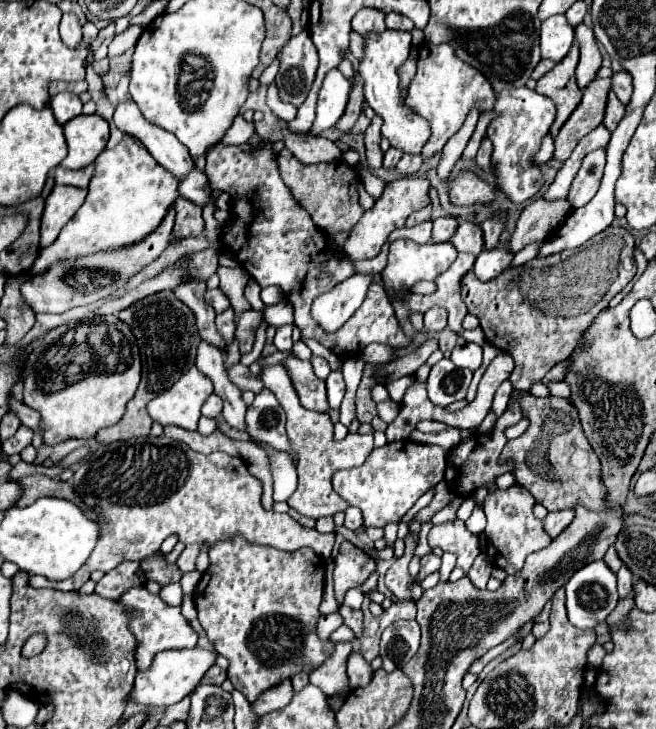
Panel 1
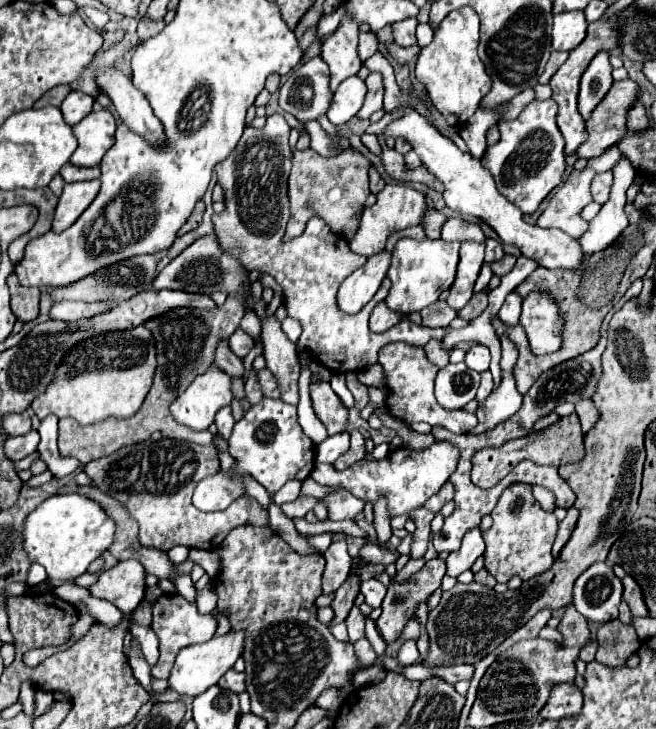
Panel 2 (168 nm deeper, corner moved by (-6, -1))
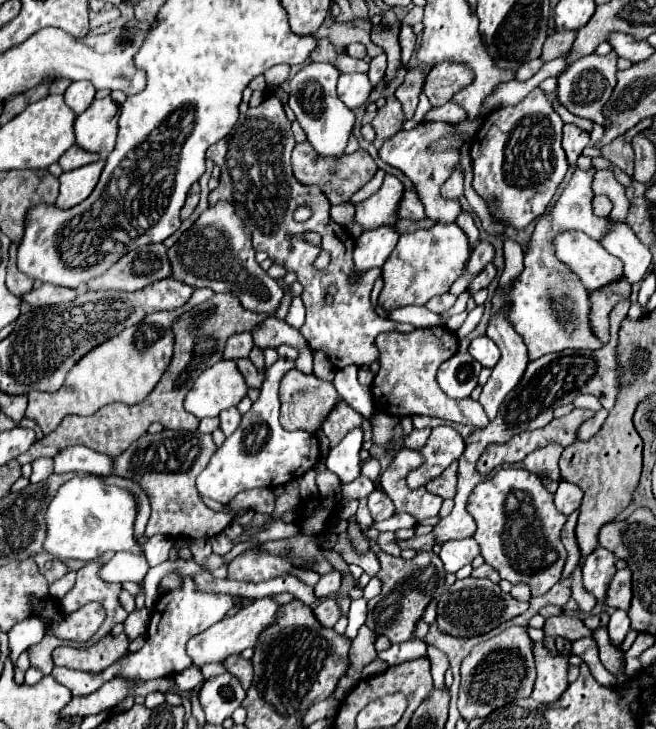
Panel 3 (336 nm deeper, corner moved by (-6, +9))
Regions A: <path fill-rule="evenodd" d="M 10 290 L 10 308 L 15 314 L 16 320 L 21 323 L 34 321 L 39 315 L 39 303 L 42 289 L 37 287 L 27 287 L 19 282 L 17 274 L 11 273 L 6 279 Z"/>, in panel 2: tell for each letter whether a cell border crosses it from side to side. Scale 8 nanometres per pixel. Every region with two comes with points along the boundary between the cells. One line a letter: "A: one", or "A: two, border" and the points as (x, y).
A: one

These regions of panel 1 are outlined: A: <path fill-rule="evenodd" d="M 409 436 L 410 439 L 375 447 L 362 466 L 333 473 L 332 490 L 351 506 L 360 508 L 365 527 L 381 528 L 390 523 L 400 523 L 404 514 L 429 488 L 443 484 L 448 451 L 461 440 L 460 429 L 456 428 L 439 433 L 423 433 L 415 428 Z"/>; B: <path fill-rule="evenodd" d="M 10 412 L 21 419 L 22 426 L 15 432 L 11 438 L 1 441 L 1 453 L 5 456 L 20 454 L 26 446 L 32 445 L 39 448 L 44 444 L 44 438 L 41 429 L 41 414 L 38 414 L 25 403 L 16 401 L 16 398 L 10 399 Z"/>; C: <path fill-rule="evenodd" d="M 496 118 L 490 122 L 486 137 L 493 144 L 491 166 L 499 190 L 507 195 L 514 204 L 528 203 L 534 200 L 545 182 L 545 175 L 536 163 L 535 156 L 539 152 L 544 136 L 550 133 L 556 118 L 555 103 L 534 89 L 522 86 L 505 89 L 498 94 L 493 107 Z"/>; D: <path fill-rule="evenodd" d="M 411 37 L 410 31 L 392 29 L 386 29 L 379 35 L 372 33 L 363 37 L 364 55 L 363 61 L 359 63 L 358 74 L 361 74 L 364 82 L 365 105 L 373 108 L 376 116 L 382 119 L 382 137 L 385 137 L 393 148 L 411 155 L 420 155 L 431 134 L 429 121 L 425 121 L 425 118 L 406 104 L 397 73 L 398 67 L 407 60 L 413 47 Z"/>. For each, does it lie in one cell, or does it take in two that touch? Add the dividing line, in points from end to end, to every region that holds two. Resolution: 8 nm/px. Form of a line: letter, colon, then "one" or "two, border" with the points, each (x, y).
A: two, border (410, 439), (428, 445), (440, 445), (447, 452)
B: two, border (22, 425), (26, 425), (33, 432), (32, 444)
C: one
D: one

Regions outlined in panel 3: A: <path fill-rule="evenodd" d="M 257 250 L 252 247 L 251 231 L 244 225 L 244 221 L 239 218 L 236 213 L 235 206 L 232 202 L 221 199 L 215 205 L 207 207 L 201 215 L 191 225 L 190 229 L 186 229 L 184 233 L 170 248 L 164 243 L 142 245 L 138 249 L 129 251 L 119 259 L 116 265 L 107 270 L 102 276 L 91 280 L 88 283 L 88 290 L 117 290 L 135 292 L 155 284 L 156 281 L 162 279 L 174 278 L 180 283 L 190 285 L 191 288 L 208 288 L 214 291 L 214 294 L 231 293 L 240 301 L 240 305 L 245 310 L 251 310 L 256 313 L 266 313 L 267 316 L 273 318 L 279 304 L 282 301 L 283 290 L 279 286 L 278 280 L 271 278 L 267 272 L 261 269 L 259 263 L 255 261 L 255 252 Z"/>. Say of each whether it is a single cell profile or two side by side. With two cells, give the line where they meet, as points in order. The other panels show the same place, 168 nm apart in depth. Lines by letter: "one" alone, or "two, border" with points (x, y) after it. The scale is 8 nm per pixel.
A: two, border (168, 248), (166, 255), (170, 263), (172, 277)

